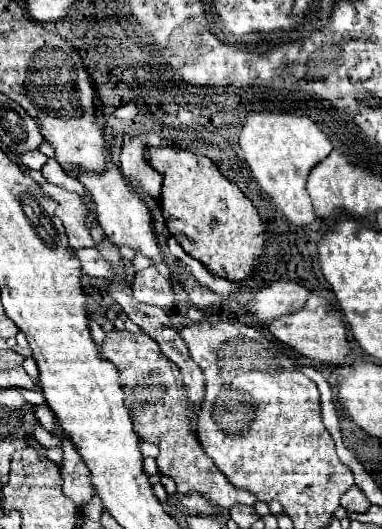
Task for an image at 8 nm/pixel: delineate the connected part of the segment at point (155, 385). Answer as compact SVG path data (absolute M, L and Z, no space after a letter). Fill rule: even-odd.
M110 330L106 332L104 342L98 348L100 356L104 360L110 360L118 370L124 384L124 396L126 406L132 410L132 422L134 430L142 440L154 442L160 448L160 454L156 458L160 474L172 478L178 486L180 494L198 492L208 502L230 508L232 504L246 504L254 506L258 498L254 494L248 494L248 490L236 490L236 486L230 486L228 478L220 474L216 464L204 454L196 434L190 430L190 422L194 416L194 410L188 402L188 390L182 382L180 368L160 354L160 346L156 340L142 334L132 334L128 330Z

